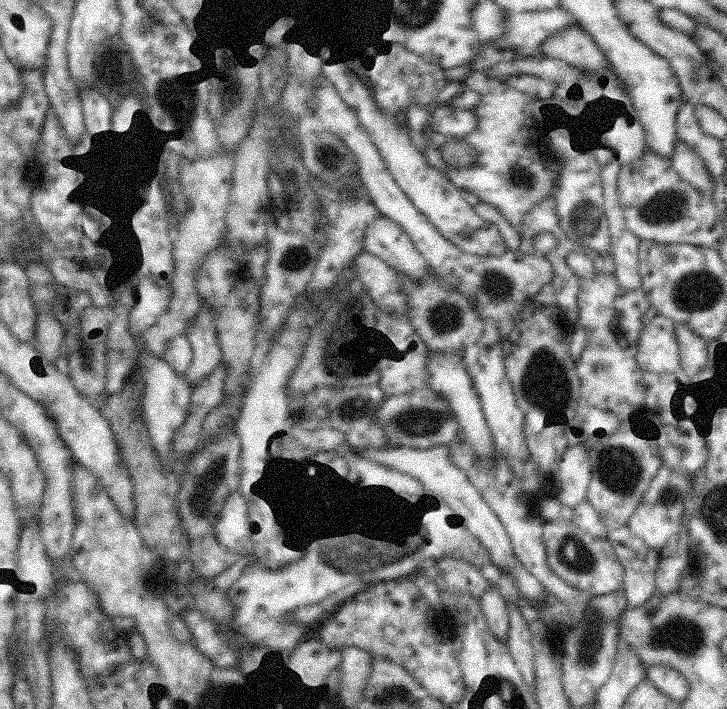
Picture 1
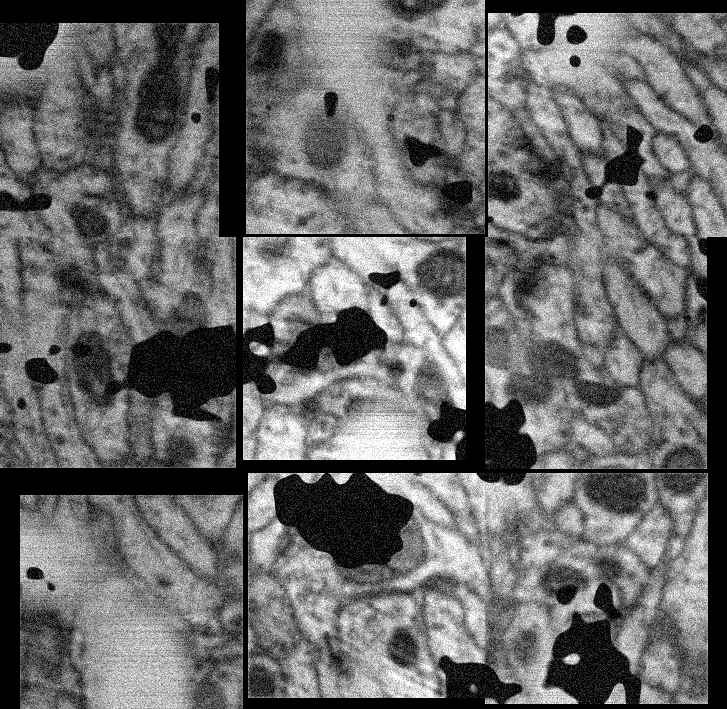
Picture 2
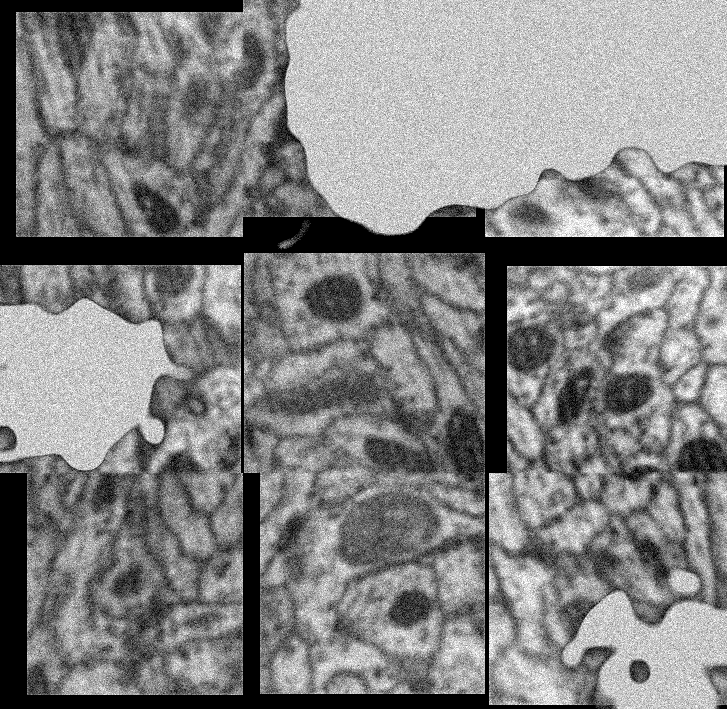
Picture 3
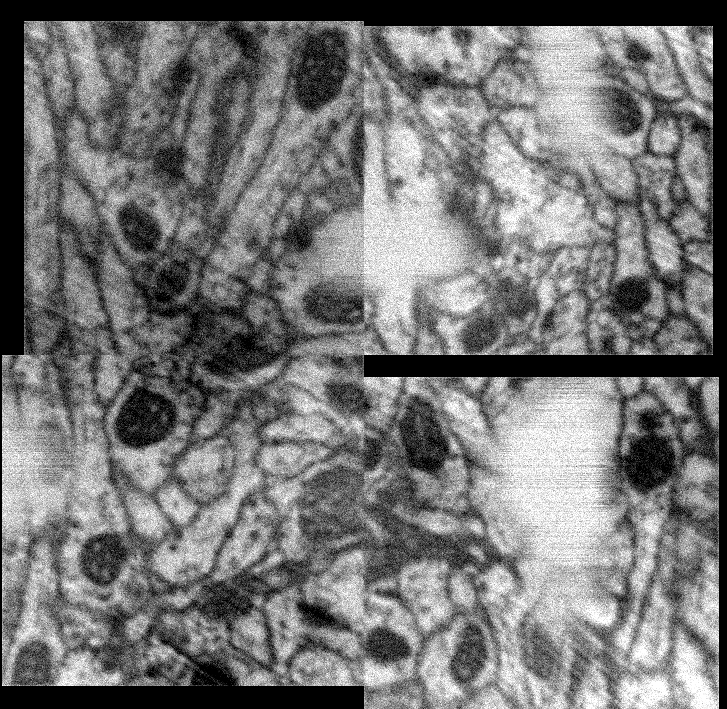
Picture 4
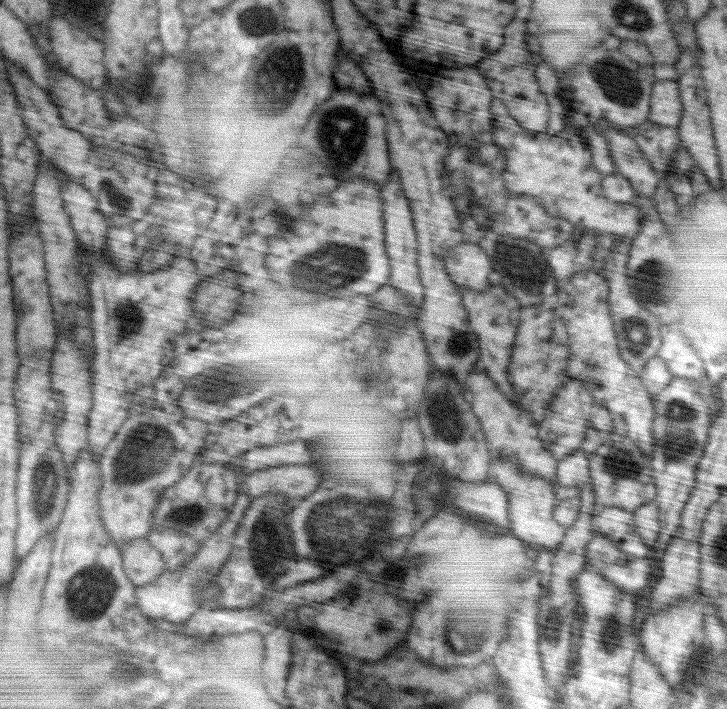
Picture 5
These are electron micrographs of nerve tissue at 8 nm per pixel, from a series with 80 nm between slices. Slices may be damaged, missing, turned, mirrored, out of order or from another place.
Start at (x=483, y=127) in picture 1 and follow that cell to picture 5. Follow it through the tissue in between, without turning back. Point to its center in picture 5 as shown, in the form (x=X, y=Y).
(x=558, y=171)

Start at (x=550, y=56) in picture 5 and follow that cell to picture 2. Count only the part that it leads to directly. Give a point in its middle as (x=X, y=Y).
(x=528, y=29)

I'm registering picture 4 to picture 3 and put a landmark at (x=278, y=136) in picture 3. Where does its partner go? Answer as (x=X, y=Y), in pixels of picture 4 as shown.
(x=356, y=160)

